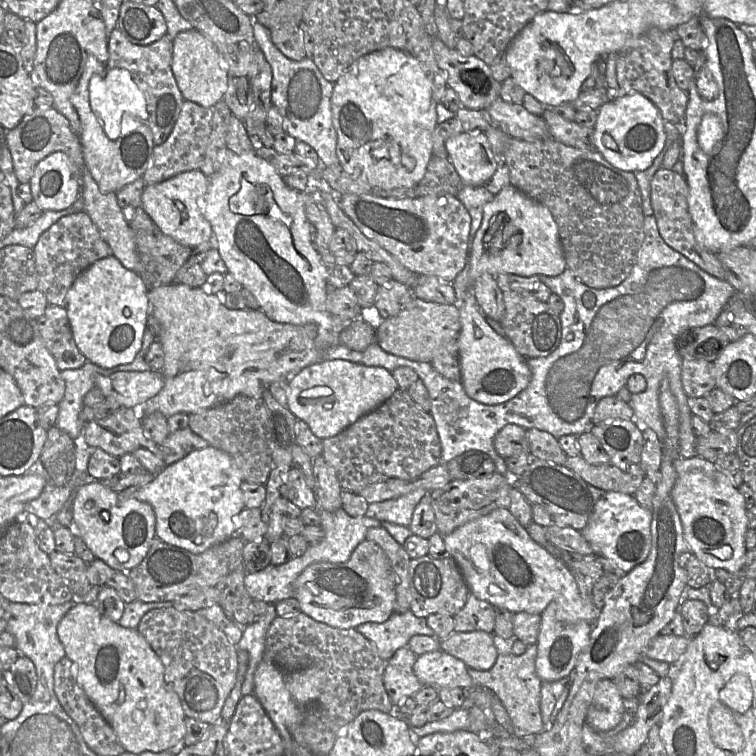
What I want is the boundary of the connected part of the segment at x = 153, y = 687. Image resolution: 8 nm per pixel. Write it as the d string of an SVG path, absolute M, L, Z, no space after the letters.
M78 603L64 615L57 634L75 670L77 684L115 732L126 752L162 752L181 741L186 733L185 713L177 693L165 681L164 666L146 639L136 630L103 617L93 604Z

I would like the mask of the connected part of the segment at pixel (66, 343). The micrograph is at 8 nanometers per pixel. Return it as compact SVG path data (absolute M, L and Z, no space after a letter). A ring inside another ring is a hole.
M55 305L46 307L44 313L35 319L38 331L46 348L53 356L60 371L77 369L87 362L85 356L77 348L72 336L72 331L66 309Z

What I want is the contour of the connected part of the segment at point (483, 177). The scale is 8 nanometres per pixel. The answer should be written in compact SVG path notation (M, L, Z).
M462 132L448 138L445 146L463 185L484 186L498 167L498 158L484 132Z

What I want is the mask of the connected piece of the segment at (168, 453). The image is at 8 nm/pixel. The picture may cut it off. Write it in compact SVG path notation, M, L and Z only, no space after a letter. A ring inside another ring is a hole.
M189 427L170 433L159 445L166 465L181 460L195 450L201 450L209 446L209 443L192 432Z

